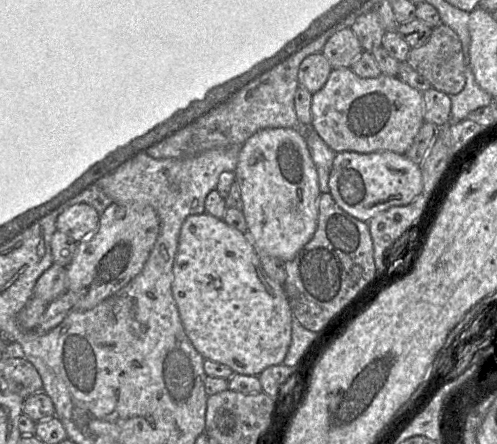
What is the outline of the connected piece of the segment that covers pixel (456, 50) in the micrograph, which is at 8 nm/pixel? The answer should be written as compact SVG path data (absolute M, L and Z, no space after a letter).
M443 23L433 29L424 45L411 48L407 62L428 80L434 89L449 96L460 93L466 84L466 66L461 41L457 33Z

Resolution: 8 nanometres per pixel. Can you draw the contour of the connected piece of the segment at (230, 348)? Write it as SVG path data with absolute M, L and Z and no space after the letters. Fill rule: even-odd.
M206 212L188 216L180 230L178 250L173 265L172 294L185 333L204 359L210 359L224 364L232 369L235 374L249 376L259 376L264 369L283 363L292 340L293 315L284 287L269 278L265 273L248 233L242 233L228 225L223 219L216 218Z

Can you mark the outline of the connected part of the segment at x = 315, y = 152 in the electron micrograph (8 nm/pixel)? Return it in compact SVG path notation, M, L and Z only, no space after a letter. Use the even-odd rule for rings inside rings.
M312 124L300 127L305 128L303 136L318 173L319 190L321 193L330 192L329 176L336 153L319 136Z

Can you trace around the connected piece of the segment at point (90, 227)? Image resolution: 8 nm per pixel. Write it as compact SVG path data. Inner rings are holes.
M78 203L68 207L58 216L56 227L79 243L96 231L99 220L100 215L92 206Z

